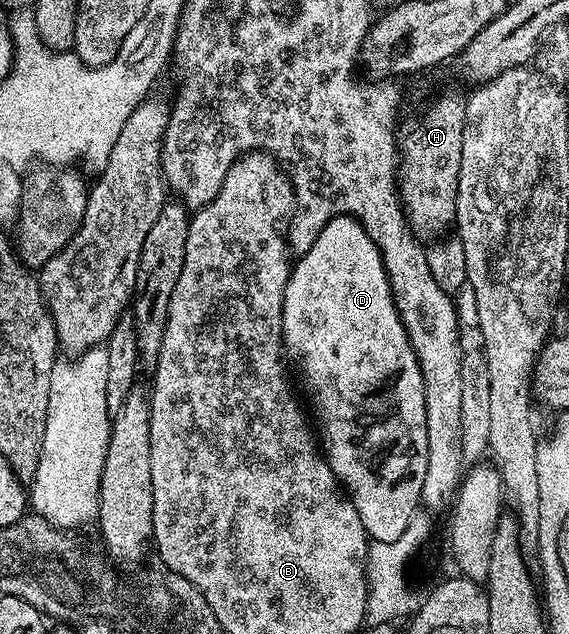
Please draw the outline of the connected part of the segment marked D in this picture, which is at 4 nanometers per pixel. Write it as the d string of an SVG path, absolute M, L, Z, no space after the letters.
M336 215L315 237L315 245L307 249L300 256L301 259L292 264L287 281L287 289L283 297L283 341L288 352L287 359L290 364L297 366L297 375L309 394L309 403L313 406L312 418L317 418L316 426L319 428L319 439L323 444L323 454L329 464L338 484L347 492L347 497L355 505L359 513L359 521L363 521L366 536L377 542L396 541L403 534L407 523L413 514L419 511L421 503L421 490L423 477L427 477L427 409L425 408L425 390L421 367L413 347L409 344L409 334L401 323L397 306L393 303L393 290L389 287L389 278L385 272L385 263L381 259L379 249L371 237L367 237L365 226L352 215Z

